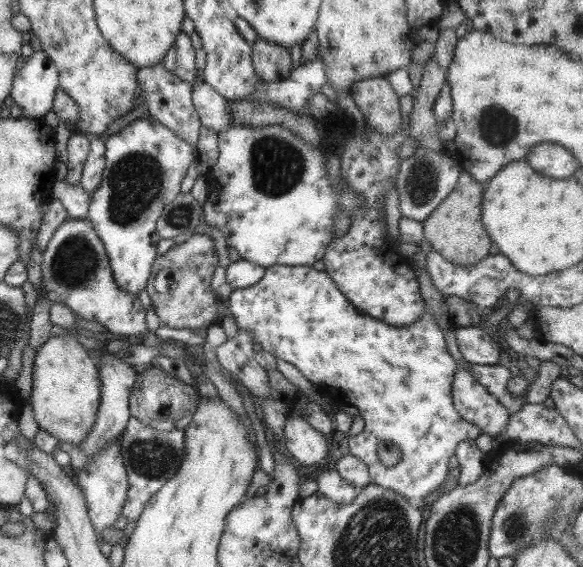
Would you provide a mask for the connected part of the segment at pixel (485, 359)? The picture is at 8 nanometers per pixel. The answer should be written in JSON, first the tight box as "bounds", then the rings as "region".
{"bounds":[453,326,498,365],"region":[[[476,326],[458,327],[453,330],[456,346],[469,364],[493,365],[498,360],[498,346],[490,334]]]}

